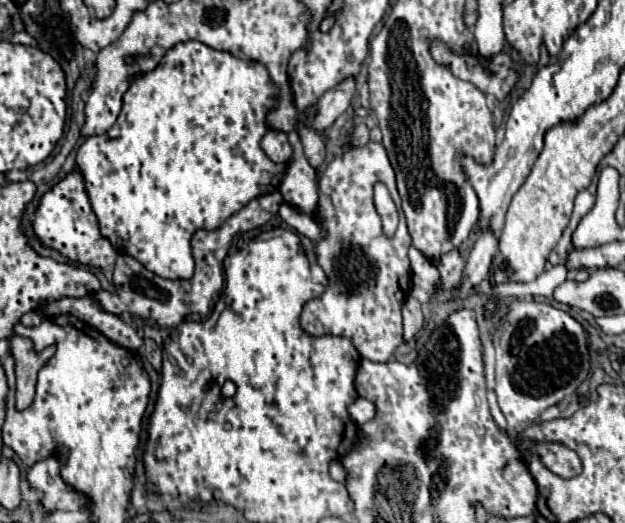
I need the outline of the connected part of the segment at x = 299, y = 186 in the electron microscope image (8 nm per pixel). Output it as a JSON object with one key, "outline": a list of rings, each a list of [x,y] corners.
{"outline":[[[297,131],[287,133],[289,143],[293,147],[293,159],[287,165],[287,173],[279,187],[285,203],[299,207],[303,213],[315,217],[317,215],[317,181],[315,169],[303,155],[303,145],[299,141]]]}

